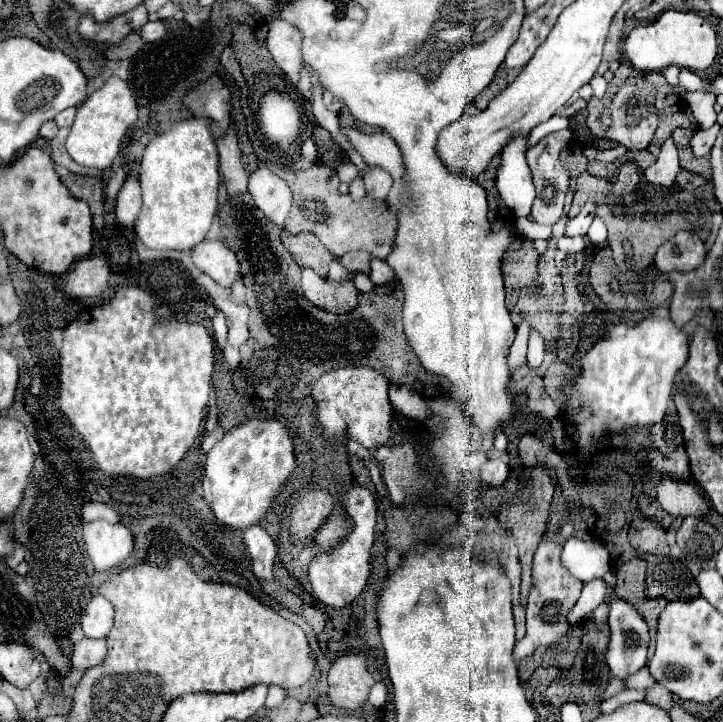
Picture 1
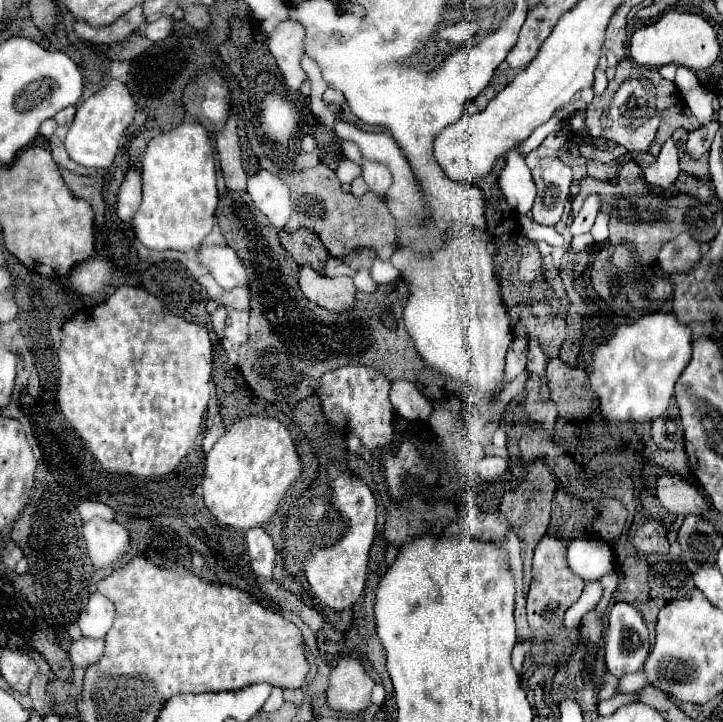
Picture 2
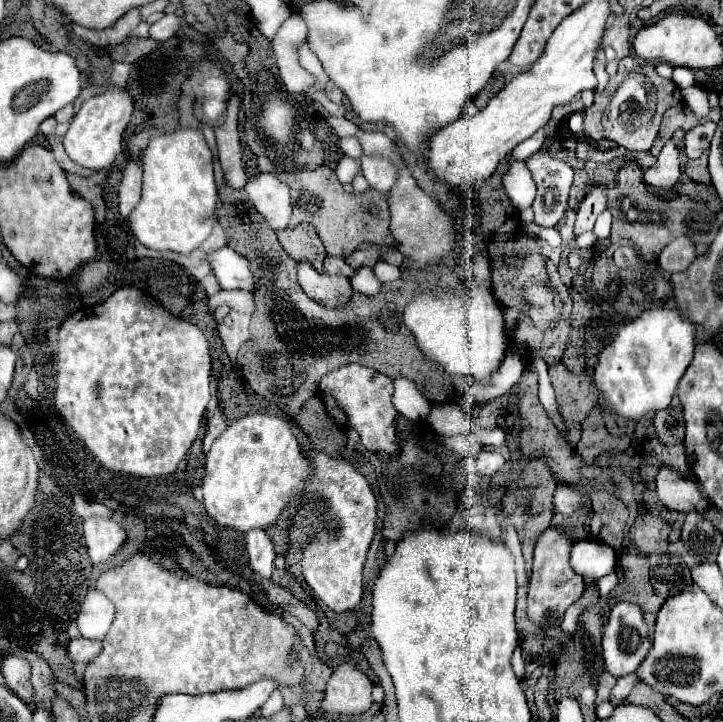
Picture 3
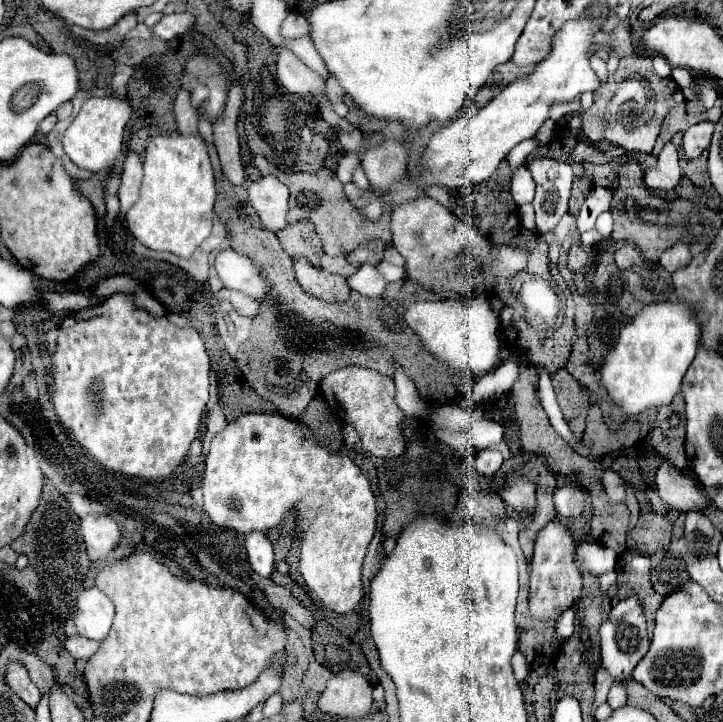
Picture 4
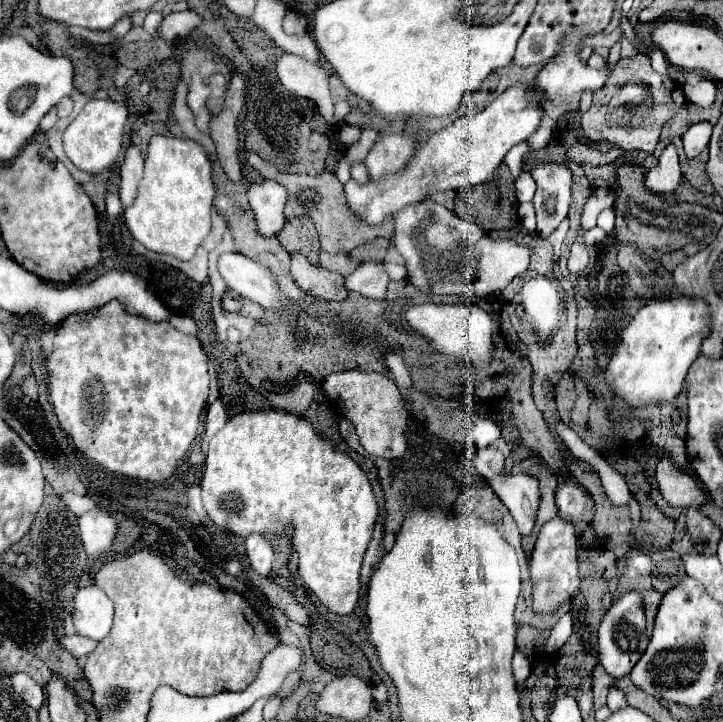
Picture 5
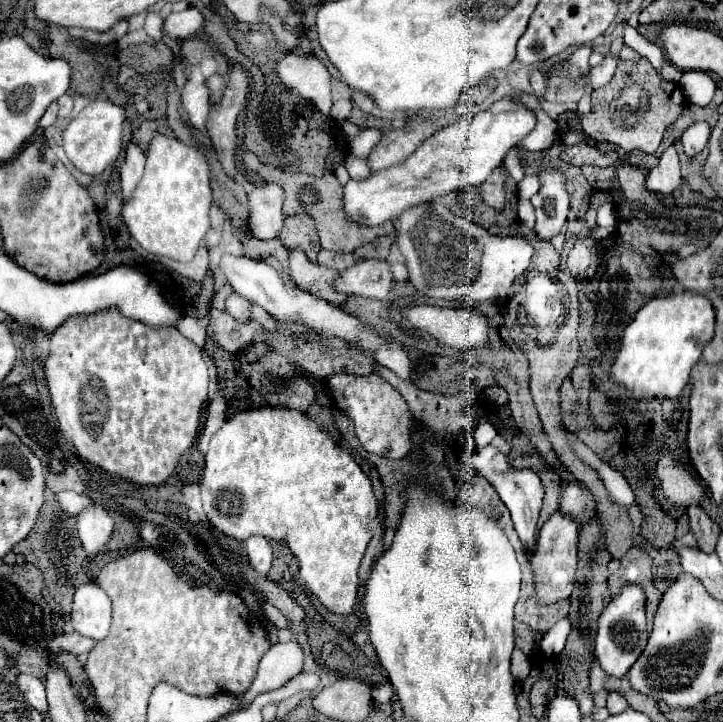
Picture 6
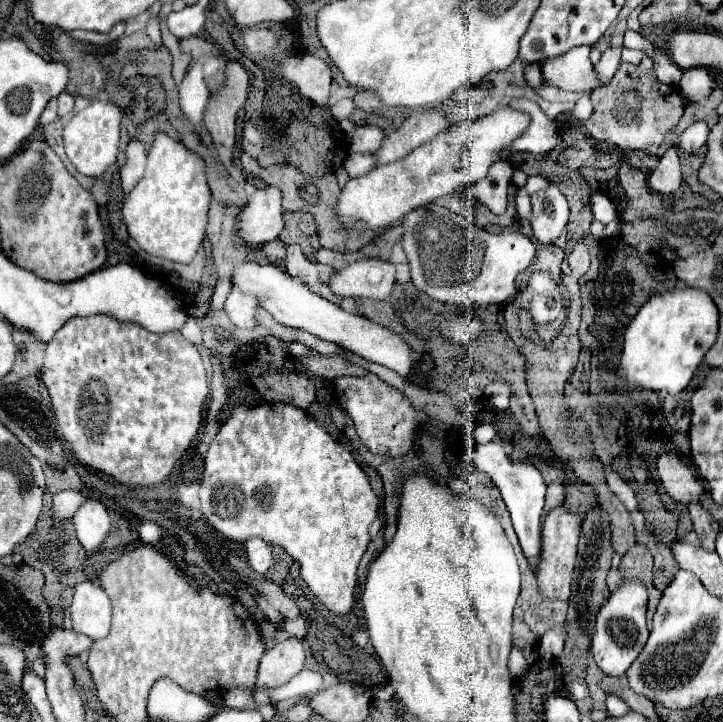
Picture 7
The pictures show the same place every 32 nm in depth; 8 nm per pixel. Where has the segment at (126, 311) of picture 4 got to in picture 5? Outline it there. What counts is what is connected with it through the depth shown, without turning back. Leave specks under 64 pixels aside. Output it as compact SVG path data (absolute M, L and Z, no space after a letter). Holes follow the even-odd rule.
M112 300L112 302L92 310L88 314L68 316L56 330L54 352L48 358L48 372L50 372L50 400L54 404L54 412L60 420L62 430L76 442L76 446L88 458L92 458L94 462L98 462L106 470L122 474L122 476L138 478L138 480L148 480L148 482L162 482L162 480L172 476L178 462L184 458L192 440L198 434L200 416L202 416L206 402L208 402L208 358L206 358L206 352L202 348L202 342L196 336L190 336L190 334L176 330L170 322L152 322L148 318L128 314L120 300Z

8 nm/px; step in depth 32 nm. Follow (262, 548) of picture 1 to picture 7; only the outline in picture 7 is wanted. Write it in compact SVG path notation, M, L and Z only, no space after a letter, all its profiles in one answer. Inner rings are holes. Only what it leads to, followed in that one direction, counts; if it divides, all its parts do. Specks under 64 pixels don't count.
M250 538L246 542L246 554L248 554L250 566L258 574L264 574L272 566L272 548L268 542L264 542L260 538Z

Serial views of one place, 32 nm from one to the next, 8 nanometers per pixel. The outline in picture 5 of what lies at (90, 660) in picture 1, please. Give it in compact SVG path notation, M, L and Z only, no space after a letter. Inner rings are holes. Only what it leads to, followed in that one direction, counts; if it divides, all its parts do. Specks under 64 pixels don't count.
M72 634L72 636L64 636L60 640L60 644L74 656L74 658L82 658L82 656L88 656L94 652L96 648L96 640L90 640L90 638L84 638L80 634Z

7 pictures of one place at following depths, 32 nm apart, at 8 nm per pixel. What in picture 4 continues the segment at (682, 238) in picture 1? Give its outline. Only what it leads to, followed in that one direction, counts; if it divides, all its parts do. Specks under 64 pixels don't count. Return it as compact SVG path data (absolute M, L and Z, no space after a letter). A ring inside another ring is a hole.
M678 240L674 246L670 246L668 250L664 250L662 256L660 256L662 268L668 270L668 272L676 272L676 270L688 266L688 260L692 260L692 252L690 252L688 246L690 246L688 242Z

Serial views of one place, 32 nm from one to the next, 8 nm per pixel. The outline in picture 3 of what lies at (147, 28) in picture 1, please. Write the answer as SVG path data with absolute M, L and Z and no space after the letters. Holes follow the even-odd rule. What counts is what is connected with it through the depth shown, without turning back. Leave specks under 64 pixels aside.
M164 14L158 22L154 22L148 30L148 36L152 40L164 42L174 36L174 32L184 24L184 18L176 18L176 14Z

